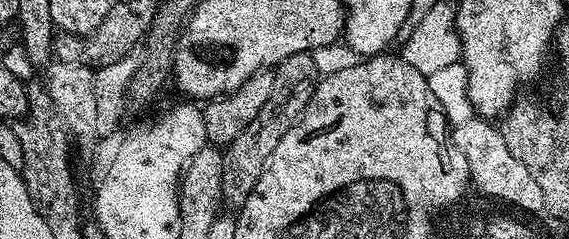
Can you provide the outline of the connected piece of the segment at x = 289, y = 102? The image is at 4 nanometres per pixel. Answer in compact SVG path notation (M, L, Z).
M310 53L304 55L293 55L284 61L280 61L273 68L274 80L272 81L272 97L264 101L264 109L256 113L256 117L248 124L248 129L240 133L231 143L225 144L222 151L222 172L220 173L220 189L222 190L221 202L237 209L248 201L248 193L256 189L256 181L260 173L264 173L264 165L268 165L268 157L272 157L272 149L292 129L292 125L304 113L304 105L312 97L314 87L319 81L316 65Z

